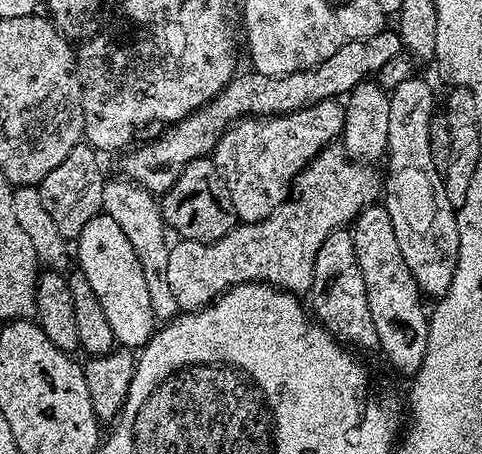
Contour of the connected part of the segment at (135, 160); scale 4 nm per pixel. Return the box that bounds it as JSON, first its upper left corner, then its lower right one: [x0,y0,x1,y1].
[119,29,404,197]

